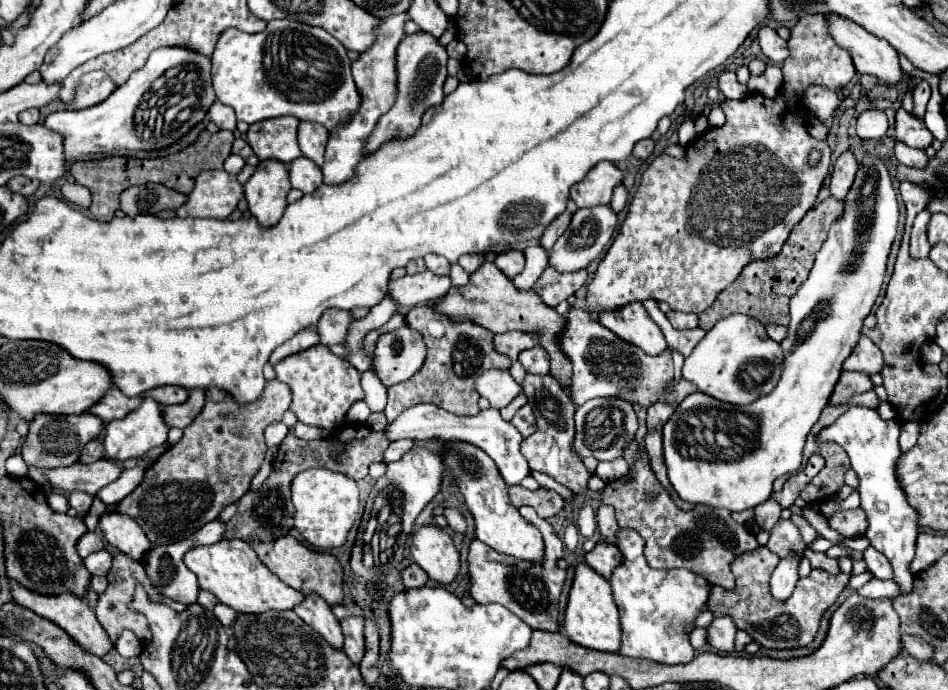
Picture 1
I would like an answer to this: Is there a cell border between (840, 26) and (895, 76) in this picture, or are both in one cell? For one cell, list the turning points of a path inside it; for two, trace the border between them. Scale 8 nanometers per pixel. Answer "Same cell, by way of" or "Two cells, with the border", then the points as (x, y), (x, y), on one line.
Same cell, by way of (871, 55)

